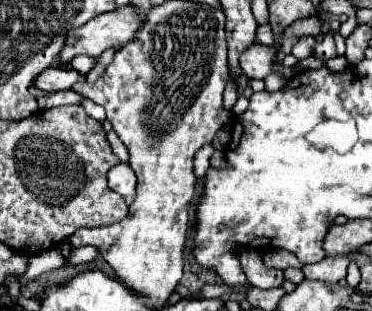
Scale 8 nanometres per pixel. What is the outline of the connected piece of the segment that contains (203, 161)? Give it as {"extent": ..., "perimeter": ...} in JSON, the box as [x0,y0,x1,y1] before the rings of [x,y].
{"extent":[195,145,213,177],"perimeter":[[[205,145],[201,151],[197,151],[195,155],[195,175],[197,177],[203,177],[205,171],[209,169],[209,157],[213,155],[213,145]]]}

